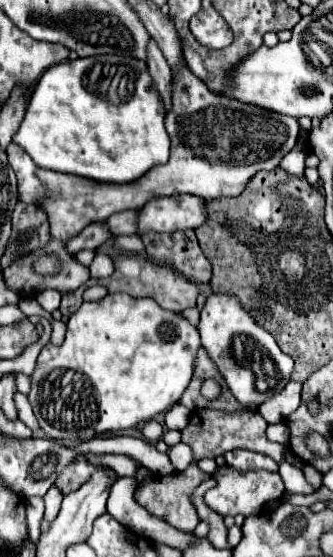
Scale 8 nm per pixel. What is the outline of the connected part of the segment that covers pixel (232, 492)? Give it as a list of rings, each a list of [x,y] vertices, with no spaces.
[[[224,465],[224,467],[218,467],[212,473],[212,477],[216,479],[216,487],[210,489],[204,495],[204,499],[210,505],[210,509],[214,509],[220,515],[232,515],[234,517],[234,515],[242,513],[244,517],[248,517],[248,515],[262,513],[268,503],[272,503],[274,499],[282,499],[284,491],[286,491],[284,483],[282,483],[282,477],[278,473],[272,473],[272,471],[266,471],[266,469],[238,471],[230,465]]]

